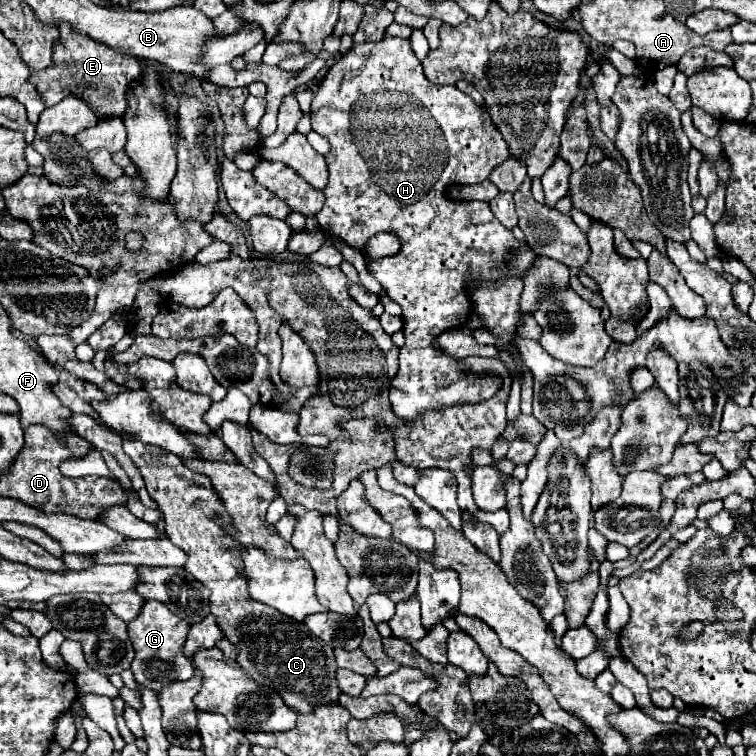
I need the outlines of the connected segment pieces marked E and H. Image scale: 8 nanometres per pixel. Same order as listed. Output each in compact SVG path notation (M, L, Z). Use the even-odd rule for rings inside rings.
M66 22L60 26L60 40L54 48L54 66L50 70L42 70L40 74L30 74L30 84L38 90L46 108L58 104L66 96L76 96L84 100L100 120L124 118L128 110L126 92L132 82L140 82L142 64L138 58L126 58L126 54L114 54L110 46L102 46L92 38L82 38L82 34L74 34ZM74 88L88 88L88 92L72 92Z
M384 36L380 42L372 42L372 44L370 42L356 44L356 46L352 46L352 50L348 54L344 54L340 60L336 60L336 64L328 70L328 74L320 82L318 92L314 94L314 100L312 100L312 130L322 134L324 138L328 138L328 142L332 146L330 154L326 156L330 178L328 178L328 186L322 190L326 200L324 200L322 210L316 214L320 230L326 236L338 238L344 244L348 244L352 248L358 248L358 250L378 232L396 234L400 244L402 244L402 248L394 256L380 258L380 260L376 260L368 266L368 270L374 274L374 278L386 288L390 298L394 302L398 302L400 308L402 308L402 320L404 320L404 330L402 332L406 336L406 344L400 348L400 370L394 376L394 380L390 382L390 404L392 404L394 414L400 416L400 418L406 418L406 420L414 420L416 416L420 416L428 410L442 410L442 408L448 408L448 406L478 404L478 402L490 400L502 388L502 376L496 376L496 374L490 374L490 372L464 370L456 358L450 358L442 348L436 346L436 338L446 330L454 330L454 328L460 328L462 324L466 324L466 320L470 318L472 308L474 308L472 298L470 298L468 292L472 290L472 286L476 282L498 282L506 276L522 278L532 268L532 264L536 262L534 250L526 242L518 240L508 228L504 228L498 222L498 218L492 214L488 202L458 202L458 200L452 200L446 192L446 188L454 186L454 184L468 184L468 182L478 184L478 182L486 180L496 166L500 166L502 162L506 162L510 158L508 144L504 142L500 130L488 118L484 108L478 102L474 102L470 96L466 96L464 92L460 92L456 86L440 86L440 84L432 84L430 80L426 80L426 76L422 72L422 66L420 66L420 60L416 58L416 54L410 48L410 42L402 40L402 38L390 38L390 36Z

